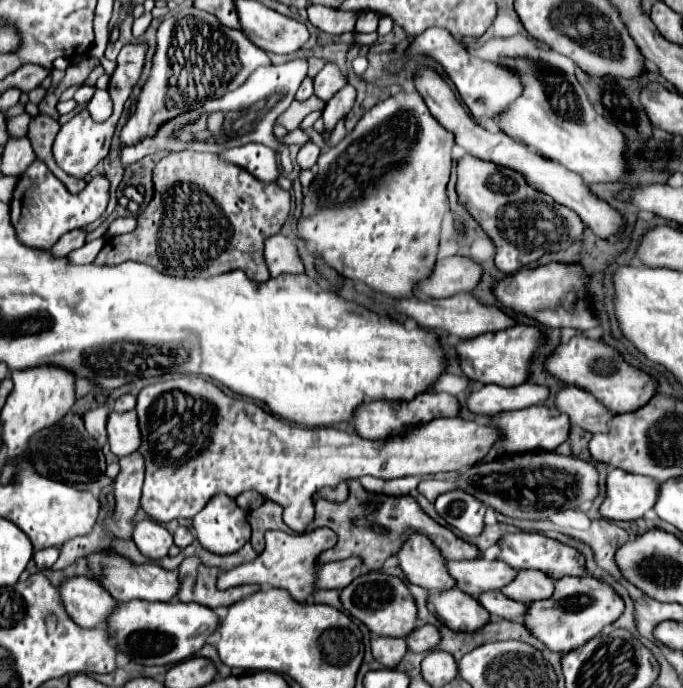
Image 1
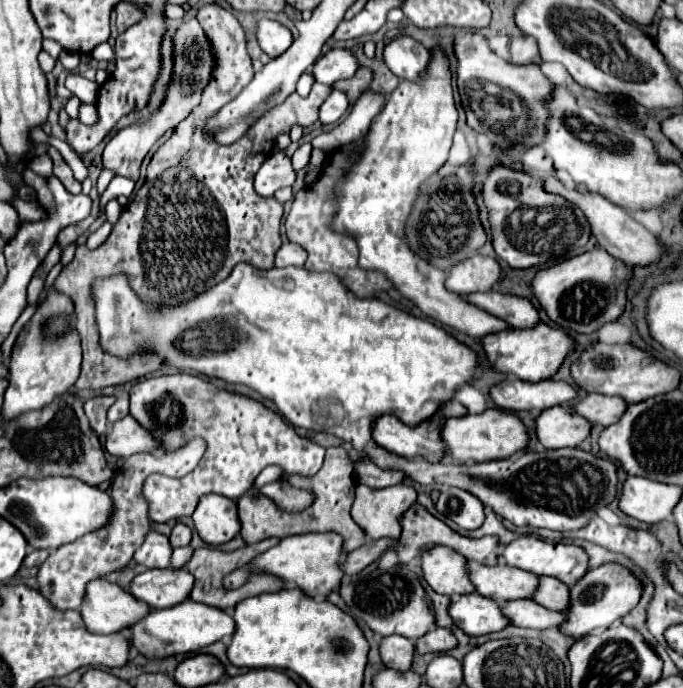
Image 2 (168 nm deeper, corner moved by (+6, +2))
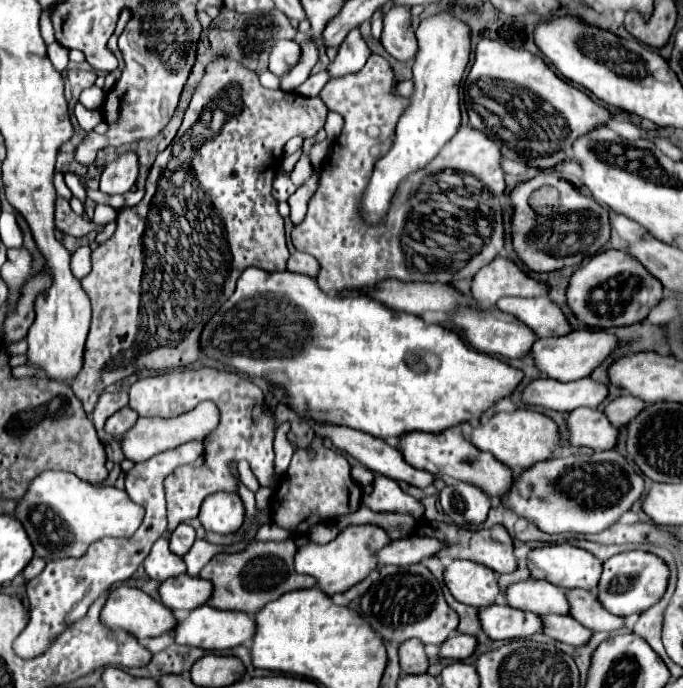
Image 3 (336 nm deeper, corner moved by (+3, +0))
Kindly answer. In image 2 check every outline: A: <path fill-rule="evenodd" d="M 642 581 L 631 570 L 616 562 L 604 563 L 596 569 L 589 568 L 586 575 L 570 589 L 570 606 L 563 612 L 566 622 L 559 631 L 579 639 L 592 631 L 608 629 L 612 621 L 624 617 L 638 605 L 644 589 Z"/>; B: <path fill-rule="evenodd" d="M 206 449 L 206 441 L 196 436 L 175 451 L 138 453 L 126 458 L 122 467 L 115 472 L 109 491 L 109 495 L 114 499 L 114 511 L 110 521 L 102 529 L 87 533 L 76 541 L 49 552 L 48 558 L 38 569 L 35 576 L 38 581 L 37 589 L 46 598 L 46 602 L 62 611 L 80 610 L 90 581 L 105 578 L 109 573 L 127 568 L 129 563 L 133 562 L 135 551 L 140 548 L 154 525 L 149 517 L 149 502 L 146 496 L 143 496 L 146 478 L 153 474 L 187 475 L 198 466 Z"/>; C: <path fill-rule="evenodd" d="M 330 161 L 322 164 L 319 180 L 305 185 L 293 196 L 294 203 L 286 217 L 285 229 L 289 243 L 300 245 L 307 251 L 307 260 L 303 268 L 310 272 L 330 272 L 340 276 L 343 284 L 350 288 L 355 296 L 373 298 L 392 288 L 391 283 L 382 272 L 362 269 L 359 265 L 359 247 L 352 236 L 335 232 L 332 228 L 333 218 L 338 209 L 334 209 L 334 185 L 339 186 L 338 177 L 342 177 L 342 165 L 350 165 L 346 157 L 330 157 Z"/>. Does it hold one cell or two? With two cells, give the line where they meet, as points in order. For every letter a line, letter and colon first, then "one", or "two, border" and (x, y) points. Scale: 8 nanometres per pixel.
A: one
B: one
C: one

